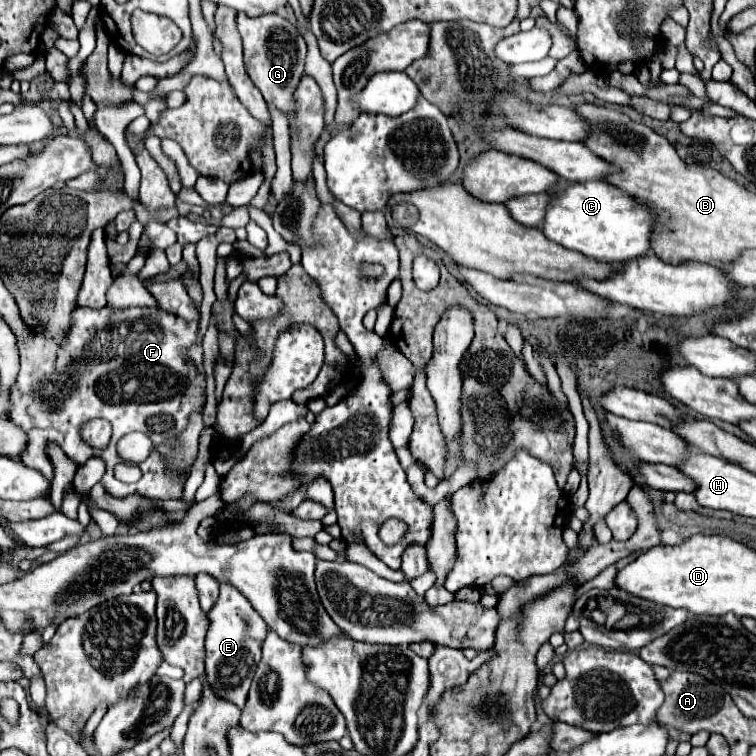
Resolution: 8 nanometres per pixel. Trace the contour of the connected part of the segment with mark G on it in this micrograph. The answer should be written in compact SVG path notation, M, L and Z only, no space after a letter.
M238 13L236 23L244 41L244 63L250 79L260 89L266 103L274 103L282 113L290 117L294 109L292 95L304 73L306 43L302 35L288 19L278 13L268 13L260 17L248 17L246 13Z

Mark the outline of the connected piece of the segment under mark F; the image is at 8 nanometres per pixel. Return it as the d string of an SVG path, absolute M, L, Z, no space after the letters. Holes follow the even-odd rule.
M78 307L74 313L74 325L66 337L66 347L56 347L44 337L38 337L36 333L30 335L26 343L18 343L20 347L20 373L18 381L12 387L12 409L8 413L8 419L20 425L28 433L28 447L22 451L20 459L24 465L40 471L44 477L52 479L52 463L46 455L46 441L56 441L64 453L74 459L78 465L82 465L86 459L98 455L106 461L106 475L100 481L108 493L114 497L126 497L130 493L140 493L150 499L182 499L184 485L176 479L170 479L166 475L166 459L162 459L162 453L152 453L144 463L138 467L142 469L142 479L138 483L122 483L114 479L114 467L122 463L122 459L116 453L116 441L126 435L128 431L142 431L146 433L156 445L166 443L166 439L174 439L178 431L186 429L188 417L194 411L200 411L206 397L206 379L194 363L188 359L188 349L198 339L198 321L186 321L182 317L170 315L160 309L150 307L134 307L134 309L88 309ZM90 419L108 419L112 423L112 439L106 449L90 447L82 437L80 429Z

